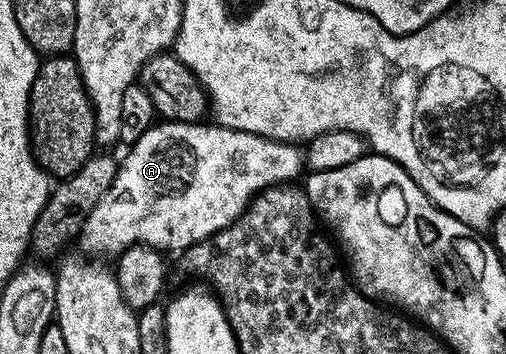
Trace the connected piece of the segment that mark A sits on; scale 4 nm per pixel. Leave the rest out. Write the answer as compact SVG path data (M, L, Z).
M156 122L137 142L126 148L127 156L116 166L113 185L97 201L89 217L79 228L77 243L91 257L117 257L135 243L155 247L164 253L182 253L225 229L241 217L256 195L266 187L287 185L305 171L305 155L294 142L266 139L248 131L212 125L210 122Z

